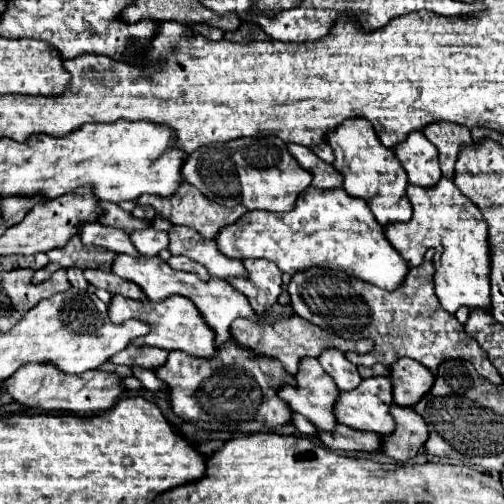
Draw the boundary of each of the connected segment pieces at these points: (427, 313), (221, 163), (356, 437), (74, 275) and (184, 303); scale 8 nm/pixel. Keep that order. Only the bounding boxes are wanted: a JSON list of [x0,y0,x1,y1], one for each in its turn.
[[288,249,500,385],[182,137,312,211],[316,423,380,451],[68,267,88,289],[108,295,216,357]]

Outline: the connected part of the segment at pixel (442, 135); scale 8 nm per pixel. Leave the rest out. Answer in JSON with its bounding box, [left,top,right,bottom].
[422,121,472,177]

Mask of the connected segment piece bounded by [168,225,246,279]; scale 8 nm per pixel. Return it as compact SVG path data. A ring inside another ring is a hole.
M174 225L168 231L170 245L168 251L172 255L186 255L192 261L202 263L212 277L246 277L246 269L240 259L228 259L224 253L218 251L214 239L204 239L198 231L192 231L188 227Z

